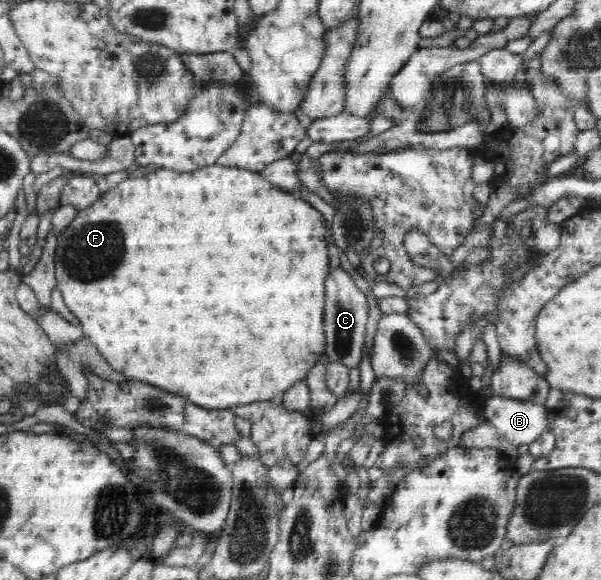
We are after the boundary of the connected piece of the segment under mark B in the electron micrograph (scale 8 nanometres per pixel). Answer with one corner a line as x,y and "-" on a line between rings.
491,394
483,399
482,409
487,421
512,445
531,444
548,430
548,409
530,400

